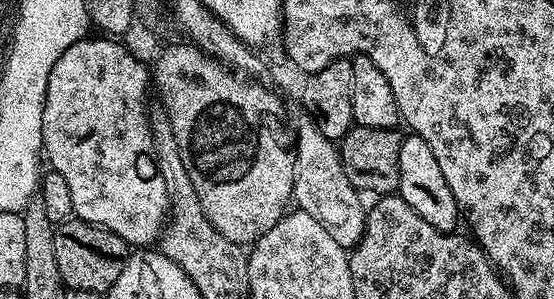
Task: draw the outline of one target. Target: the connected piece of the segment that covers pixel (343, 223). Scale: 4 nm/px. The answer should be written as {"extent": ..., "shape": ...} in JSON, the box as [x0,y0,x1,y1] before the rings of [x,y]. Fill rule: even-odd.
{"extent":[293,117,366,251],"shape":[[[304,117],[295,127],[295,170],[293,172],[293,198],[296,203],[329,203],[329,225],[326,227],[327,233],[341,248],[346,251],[352,250],[360,242],[365,234],[366,206],[360,198],[360,192],[350,183],[349,176],[341,162],[341,154],[334,140],[323,137],[319,129],[313,123],[312,118]]]}

